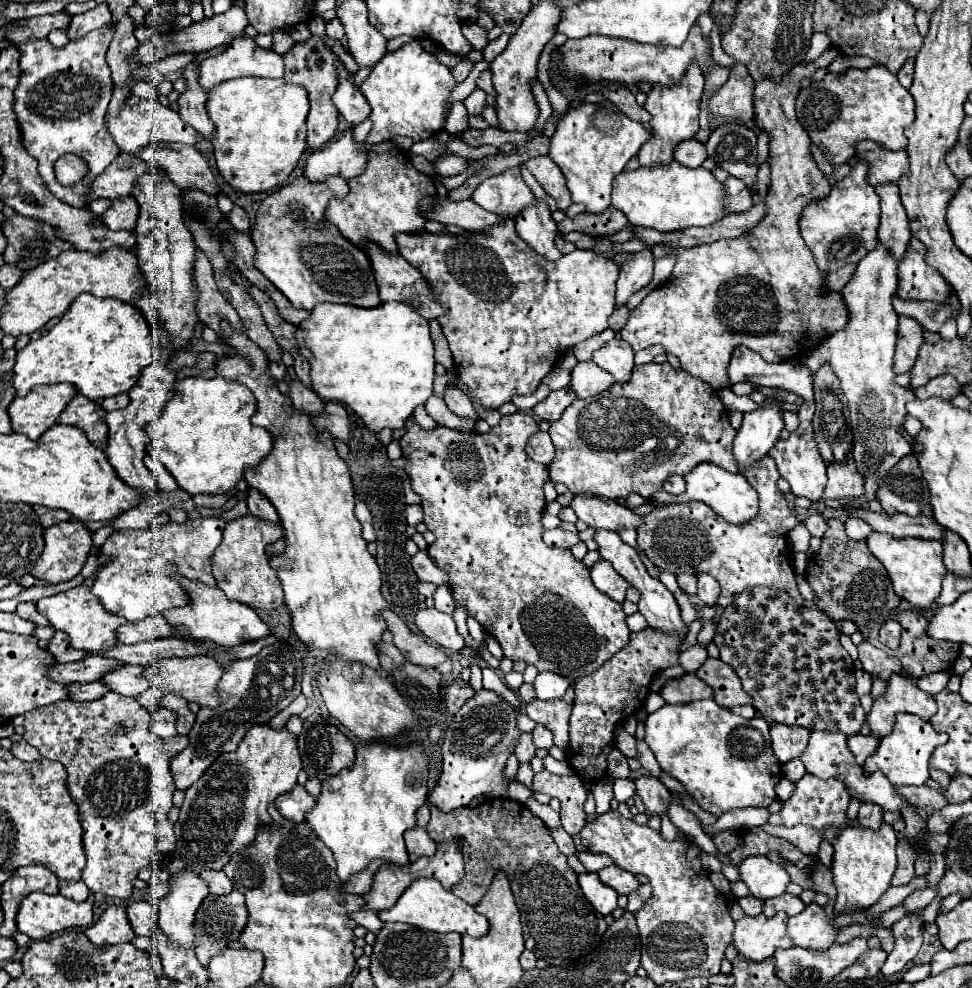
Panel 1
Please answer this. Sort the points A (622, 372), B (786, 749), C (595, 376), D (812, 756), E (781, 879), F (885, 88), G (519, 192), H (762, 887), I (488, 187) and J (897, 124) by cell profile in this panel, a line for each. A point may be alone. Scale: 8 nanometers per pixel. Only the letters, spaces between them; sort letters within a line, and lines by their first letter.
A
B
C
D
E H
F J
G I

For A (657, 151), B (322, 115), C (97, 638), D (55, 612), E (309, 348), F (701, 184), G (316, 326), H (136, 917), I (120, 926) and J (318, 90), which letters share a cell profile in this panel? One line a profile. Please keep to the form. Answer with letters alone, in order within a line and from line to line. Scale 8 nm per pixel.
A
B J
C D
E G
F
H
I

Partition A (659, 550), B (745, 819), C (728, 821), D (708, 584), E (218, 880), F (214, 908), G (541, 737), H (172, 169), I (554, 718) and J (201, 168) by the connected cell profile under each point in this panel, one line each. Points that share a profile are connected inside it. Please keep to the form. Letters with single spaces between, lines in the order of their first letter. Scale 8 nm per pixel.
A
B C
D
E
F
G
H J
I

